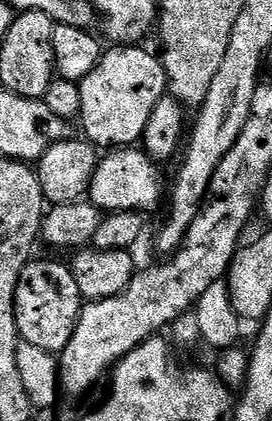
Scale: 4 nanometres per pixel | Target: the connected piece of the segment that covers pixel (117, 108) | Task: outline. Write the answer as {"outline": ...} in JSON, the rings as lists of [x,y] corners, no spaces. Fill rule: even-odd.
{"outline":[[[145,46],[106,47],[95,70],[79,83],[79,125],[84,139],[101,150],[136,145],[144,137],[151,110],[167,95],[165,67]]]}

